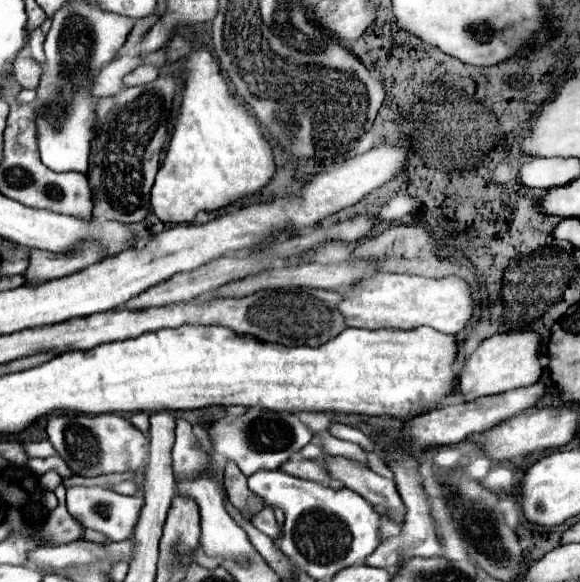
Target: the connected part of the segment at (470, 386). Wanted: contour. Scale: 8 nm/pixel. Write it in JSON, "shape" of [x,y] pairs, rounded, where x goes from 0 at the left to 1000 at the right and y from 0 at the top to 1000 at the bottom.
{"shape":[[[879,569],[848,576],[803,617],[793,637],[793,668],[786,679],[800,689],[814,689],[821,682],[917,662],[934,648],[938,627],[941,617],[934,613],[934,576],[928,569]]]}

